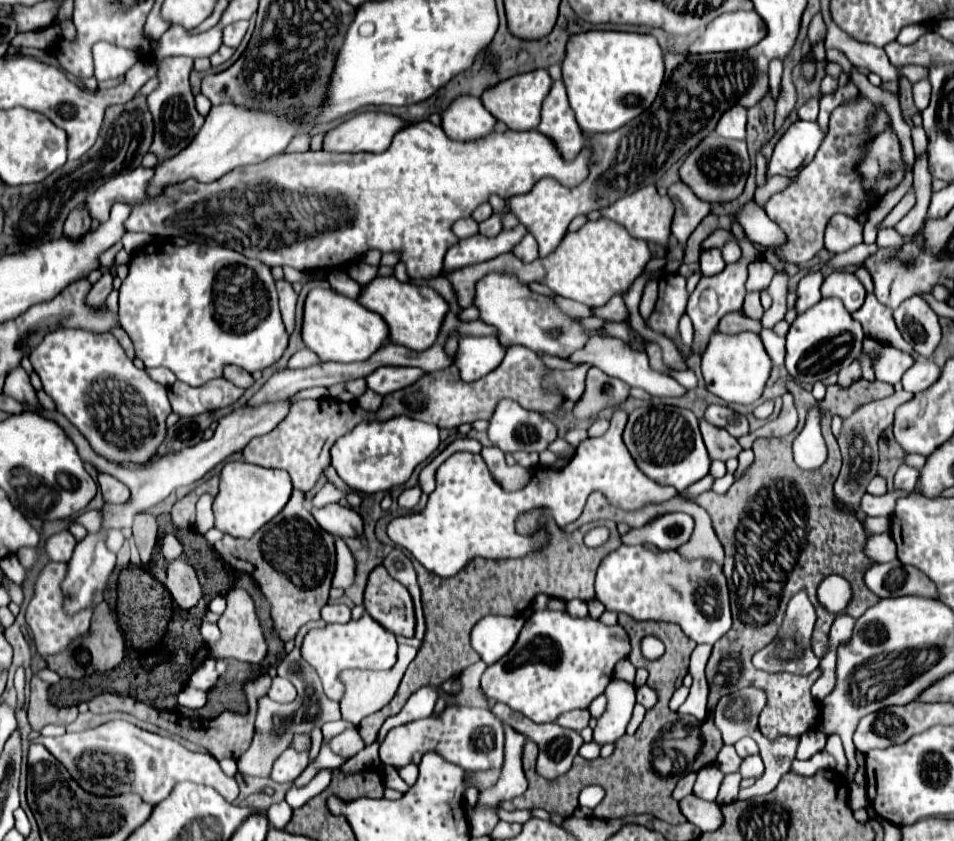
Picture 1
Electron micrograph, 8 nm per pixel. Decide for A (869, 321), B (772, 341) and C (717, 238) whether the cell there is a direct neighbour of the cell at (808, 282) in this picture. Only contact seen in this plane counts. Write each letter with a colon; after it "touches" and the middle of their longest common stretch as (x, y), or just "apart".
A: apart
B: apart
C: apart

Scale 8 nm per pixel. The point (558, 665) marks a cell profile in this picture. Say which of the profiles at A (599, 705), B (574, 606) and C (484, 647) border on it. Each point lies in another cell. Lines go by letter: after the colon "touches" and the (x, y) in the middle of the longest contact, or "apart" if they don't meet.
A: touches (593, 699)
B: touches (575, 616)
C: touches (510, 648)

